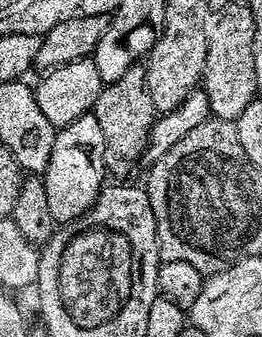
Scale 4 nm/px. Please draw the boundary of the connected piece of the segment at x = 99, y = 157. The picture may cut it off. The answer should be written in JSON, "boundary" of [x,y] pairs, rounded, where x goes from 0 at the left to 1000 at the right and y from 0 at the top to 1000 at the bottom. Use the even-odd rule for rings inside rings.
{"boundary":[[[355,332],[324,335],[286,353],[286,365],[218,383],[218,409],[195,436],[195,472],[172,499],[164,534],[179,555],[179,602],[221,671],[302,650],[363,602],[408,546],[408,504],[393,389]]]}

